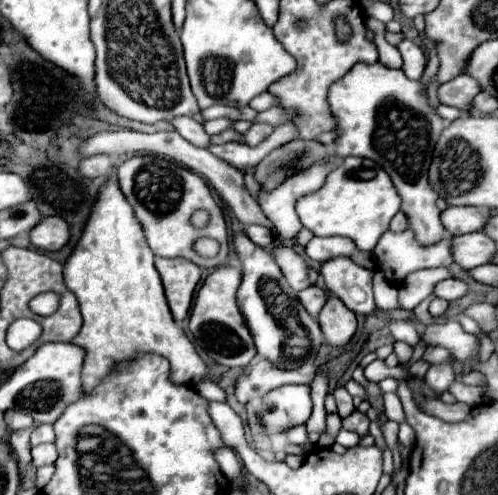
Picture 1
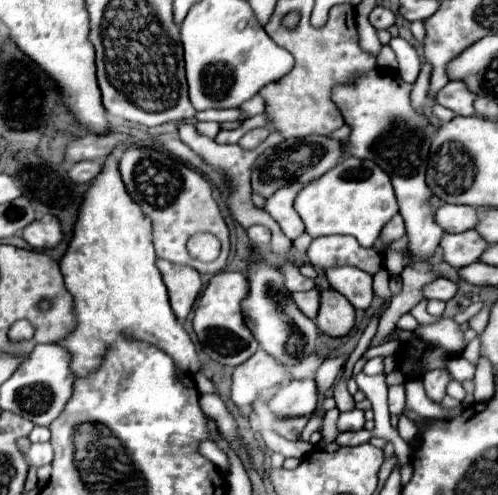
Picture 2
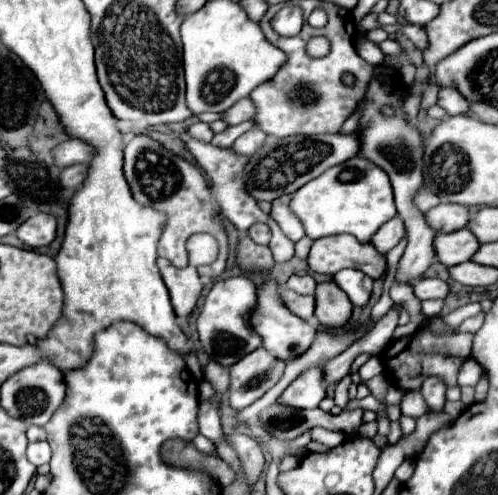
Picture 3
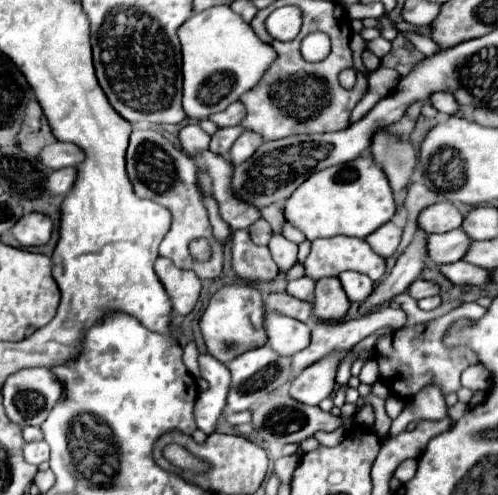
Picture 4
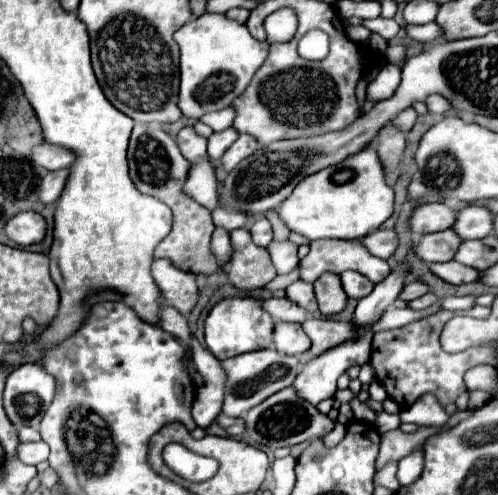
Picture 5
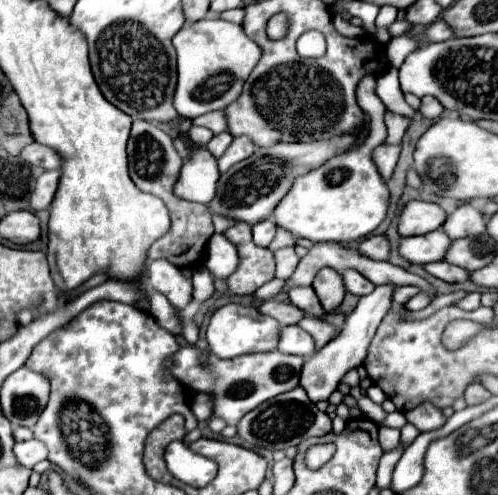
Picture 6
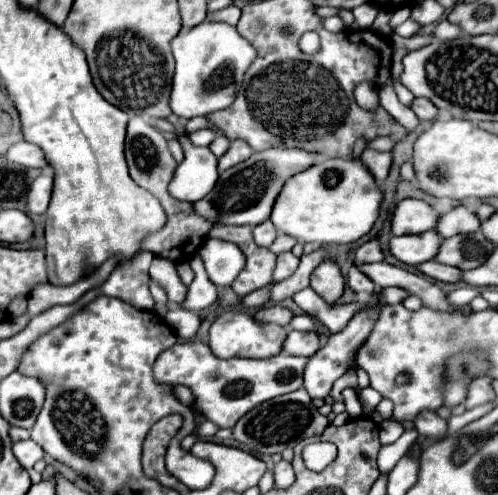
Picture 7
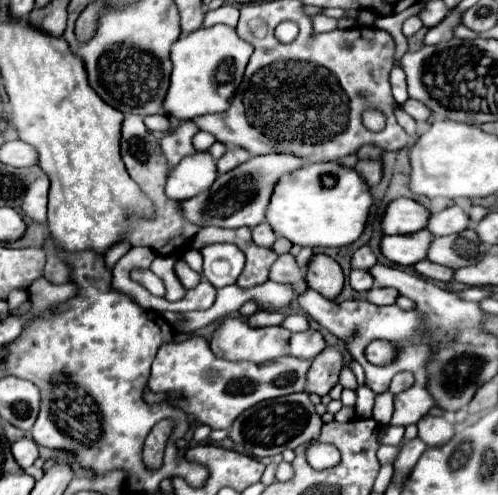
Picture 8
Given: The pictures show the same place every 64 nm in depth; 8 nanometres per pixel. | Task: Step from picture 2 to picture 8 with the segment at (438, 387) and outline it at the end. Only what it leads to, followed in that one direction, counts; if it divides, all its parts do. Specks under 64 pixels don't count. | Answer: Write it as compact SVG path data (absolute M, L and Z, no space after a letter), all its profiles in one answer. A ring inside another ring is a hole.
M428 414L418 420L418 436L426 442L426 446L436 448L440 444L446 444L454 436L454 424L450 422L450 418Z

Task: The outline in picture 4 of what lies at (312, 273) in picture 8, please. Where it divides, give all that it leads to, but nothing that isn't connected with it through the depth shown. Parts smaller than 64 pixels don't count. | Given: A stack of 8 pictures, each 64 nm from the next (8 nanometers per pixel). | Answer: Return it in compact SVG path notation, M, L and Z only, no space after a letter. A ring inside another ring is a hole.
M322 278L316 282L314 316L322 322L338 322L346 316L350 300L338 278Z

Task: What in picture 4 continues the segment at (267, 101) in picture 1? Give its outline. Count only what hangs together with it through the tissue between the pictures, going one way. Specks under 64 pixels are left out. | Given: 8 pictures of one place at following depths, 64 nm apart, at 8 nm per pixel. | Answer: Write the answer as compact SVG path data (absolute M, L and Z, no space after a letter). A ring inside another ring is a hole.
M234 102L230 104L224 112L218 112L218 114L212 114L210 120L216 122L218 126L238 126L242 122L242 118L246 116L246 108L242 102Z

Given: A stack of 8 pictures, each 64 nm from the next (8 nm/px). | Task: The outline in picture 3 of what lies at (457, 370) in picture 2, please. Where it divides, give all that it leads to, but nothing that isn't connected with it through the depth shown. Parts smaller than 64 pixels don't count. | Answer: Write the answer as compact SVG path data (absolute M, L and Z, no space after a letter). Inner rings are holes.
M468 358L458 368L458 384L460 386L476 386L480 374L482 374L482 366L474 358Z

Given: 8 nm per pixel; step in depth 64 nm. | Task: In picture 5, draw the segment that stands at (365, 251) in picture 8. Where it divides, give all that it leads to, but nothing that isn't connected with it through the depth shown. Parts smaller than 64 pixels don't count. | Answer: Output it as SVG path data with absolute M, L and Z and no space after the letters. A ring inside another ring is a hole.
M380 228L380 230L376 230L364 238L364 246L374 256L388 260L398 246L398 234L394 228Z

